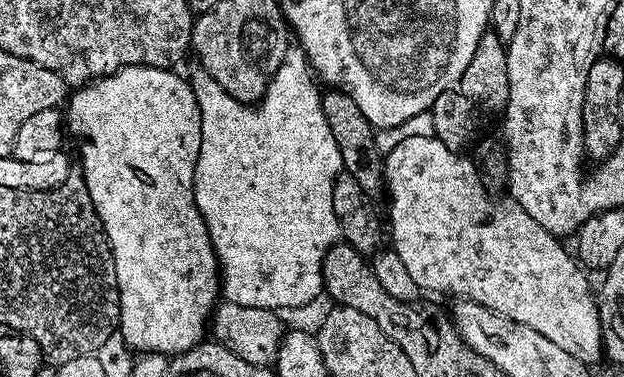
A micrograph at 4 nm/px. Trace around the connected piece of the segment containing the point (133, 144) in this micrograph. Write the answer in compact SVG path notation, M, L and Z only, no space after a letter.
M123 66L113 74L107 75L106 78L98 78L74 89L68 95L67 105L63 110L63 122L67 127L68 137L70 134L81 145L81 167L79 170L87 184L91 204L95 204L95 212L99 216L101 228L105 232L105 241L108 242L109 248L113 252L117 287L121 293L119 331L125 337L126 344L134 351L166 356L186 353L193 346L202 343L213 317L213 311L219 302L217 253L213 251L211 236L207 232L207 224L203 220L201 209L195 204L195 196L193 195L195 168L201 147L201 113L199 112L199 104L195 100L195 92L190 79L188 77L180 78L176 74L177 72L173 68L164 70L154 66Z

